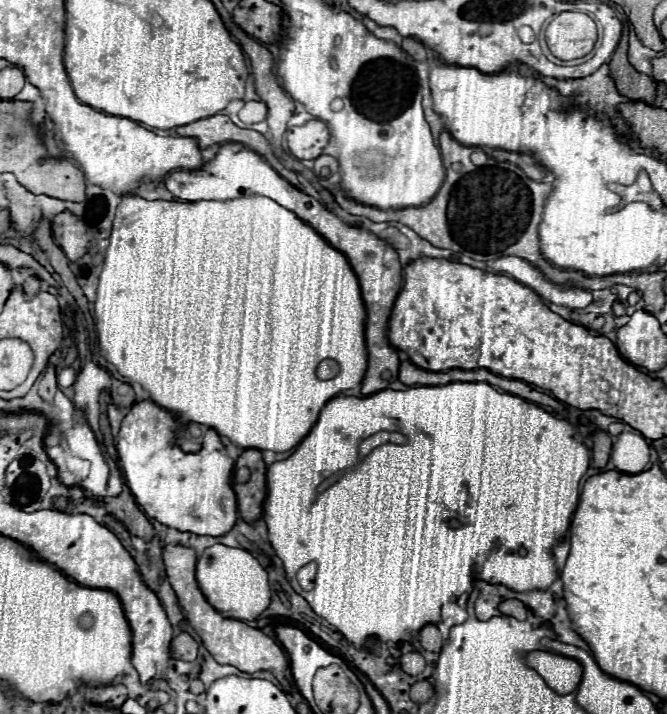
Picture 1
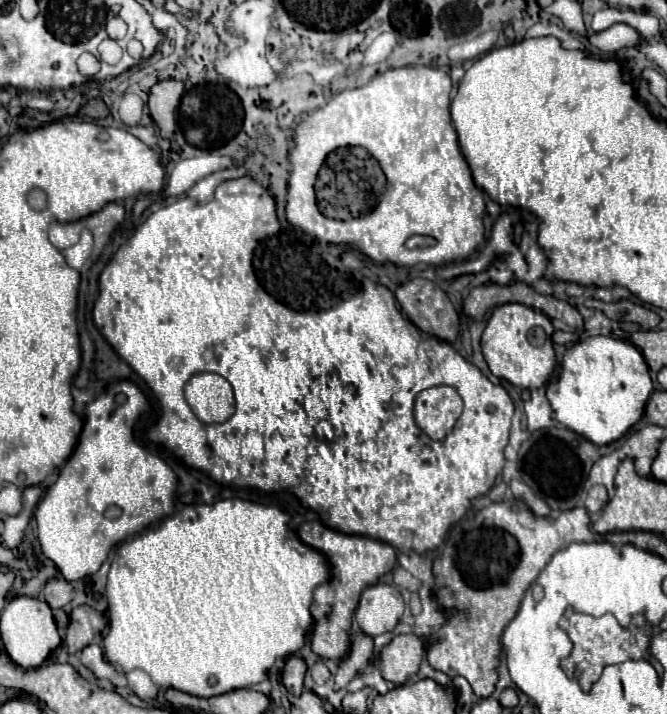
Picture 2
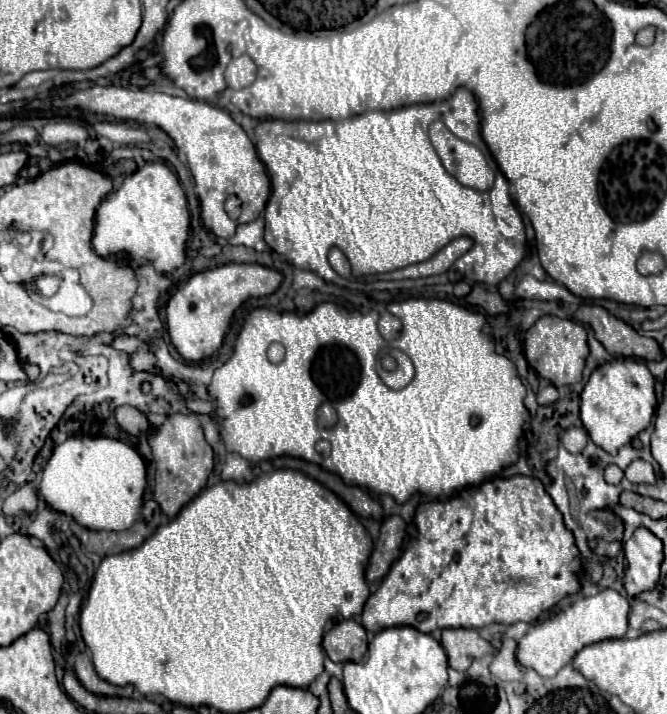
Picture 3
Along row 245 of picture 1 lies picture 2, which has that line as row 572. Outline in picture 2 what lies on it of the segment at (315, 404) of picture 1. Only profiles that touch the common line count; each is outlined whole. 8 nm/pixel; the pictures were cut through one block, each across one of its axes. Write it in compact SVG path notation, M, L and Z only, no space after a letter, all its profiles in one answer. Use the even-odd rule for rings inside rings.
M238 498L220 500L212 506L188 504L182 510L178 510L174 516L166 518L156 530L148 530L142 536L134 536L126 544L122 544L114 554L112 568L108 574L108 584L106 584L106 598L110 604L110 610L108 610L110 624L104 636L104 652L108 662L112 662L114 666L120 666L124 672L132 672L140 668L160 688L176 688L202 698L218 696L238 688L250 688L262 682L276 660L296 654L304 646L312 626L312 616L308 610L312 600L312 590L330 578L328 562L324 560L324 556L314 548L302 544L298 536L288 530L288 520L290 516L276 506L262 506L262 504L244 502Z

